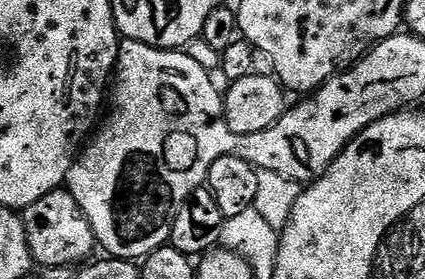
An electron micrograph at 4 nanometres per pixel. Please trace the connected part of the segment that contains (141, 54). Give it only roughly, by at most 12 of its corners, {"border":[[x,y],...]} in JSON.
{"border":[[118,45],[70,196],[141,261],[243,149],[185,50]]}

